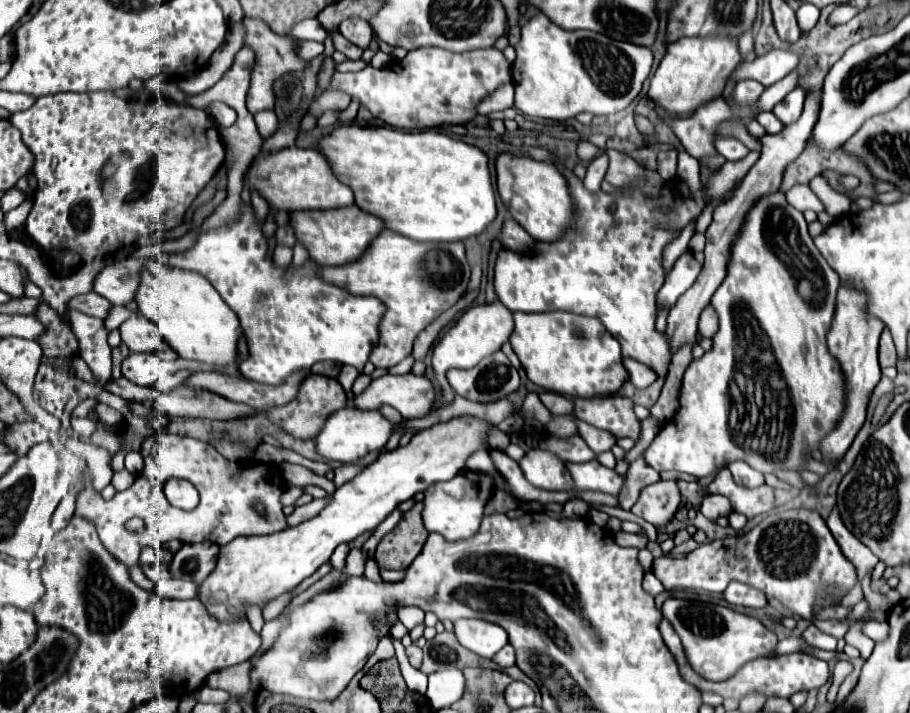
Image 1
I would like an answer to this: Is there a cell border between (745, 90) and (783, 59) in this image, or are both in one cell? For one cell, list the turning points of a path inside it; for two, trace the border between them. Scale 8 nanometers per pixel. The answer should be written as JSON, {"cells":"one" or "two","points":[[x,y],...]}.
{"cells":"two","points":[[736,82],[744,79],[755,79],[756,81],[759,81],[762,85],[764,85],[765,88]]}

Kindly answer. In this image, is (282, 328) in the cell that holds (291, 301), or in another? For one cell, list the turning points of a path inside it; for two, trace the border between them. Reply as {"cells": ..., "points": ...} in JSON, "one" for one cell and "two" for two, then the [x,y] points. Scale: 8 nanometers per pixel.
{"cells":"one","points":[[293,317]]}

